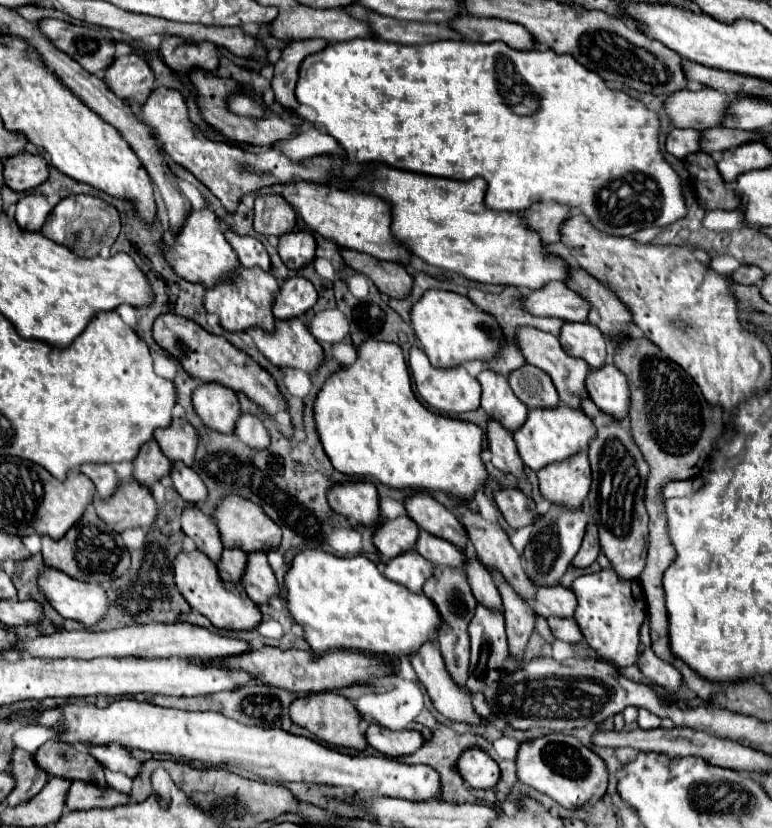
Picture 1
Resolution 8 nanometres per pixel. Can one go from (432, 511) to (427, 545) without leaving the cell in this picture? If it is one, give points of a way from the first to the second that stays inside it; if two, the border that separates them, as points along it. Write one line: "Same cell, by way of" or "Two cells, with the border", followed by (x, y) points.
Two cells, with the border (421, 530), (427, 531), (434, 537), (446, 539), (452, 545), (456, 545), (456, 547), (464, 550)

